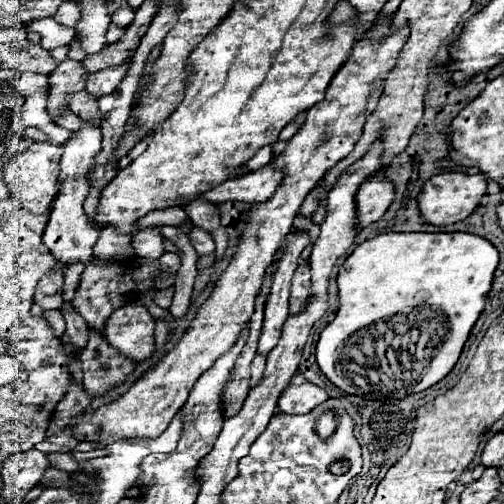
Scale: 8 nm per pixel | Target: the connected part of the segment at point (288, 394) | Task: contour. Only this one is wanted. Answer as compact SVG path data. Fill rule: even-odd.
M305 382L305 384L299 384L299 386L285 388L285 392L281 394L277 406L279 406L279 412L307 414L315 406L325 402L327 398L329 398L329 394L323 388L319 388L313 382Z

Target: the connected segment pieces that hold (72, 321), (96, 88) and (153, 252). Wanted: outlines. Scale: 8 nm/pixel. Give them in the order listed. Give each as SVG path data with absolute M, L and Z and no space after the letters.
M63 302L61 314L63 314L65 324L67 324L65 334L69 336L69 340L73 342L73 346L75 346L77 350L83 350L85 344L87 344L87 324L85 324L85 320L83 320L81 314L73 308L71 302Z
M111 68L111 70L97 70L93 74L87 76L85 82L85 90L95 96L97 100L109 92L115 90L115 86L121 82L121 78L125 76L125 68Z
M153 226L143 228L143 230L139 230L133 236L133 248L135 248L137 256L149 258L149 260L157 260L165 252L165 248L163 248L163 236Z

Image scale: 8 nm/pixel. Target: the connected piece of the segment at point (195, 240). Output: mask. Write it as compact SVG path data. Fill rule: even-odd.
M193 226L189 232L189 240L193 244L193 248L197 250L197 254L211 254L215 250L213 246L213 238L209 236L207 230L201 230L199 226Z

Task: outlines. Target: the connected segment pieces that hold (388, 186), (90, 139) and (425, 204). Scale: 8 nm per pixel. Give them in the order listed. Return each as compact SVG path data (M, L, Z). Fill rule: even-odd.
M373 174L367 178L357 192L357 222L359 228L365 228L377 222L395 198L395 186L389 178Z
M81 120L81 128L75 130L61 148L63 148L61 162L59 162L61 188L53 200L53 208L49 212L49 222L45 226L43 242L53 252L53 256L65 264L75 262L75 260L91 262L91 252L99 238L99 230L89 224L83 212L83 200L89 194L87 172L93 168L95 154L101 150L101 128L91 120Z
M463 172L439 174L427 180L421 194L417 196L419 210L429 224L435 224L435 226L455 224L455 222L465 220L479 206L485 190L487 190L487 178L483 174L475 174L475 176L469 176Z

